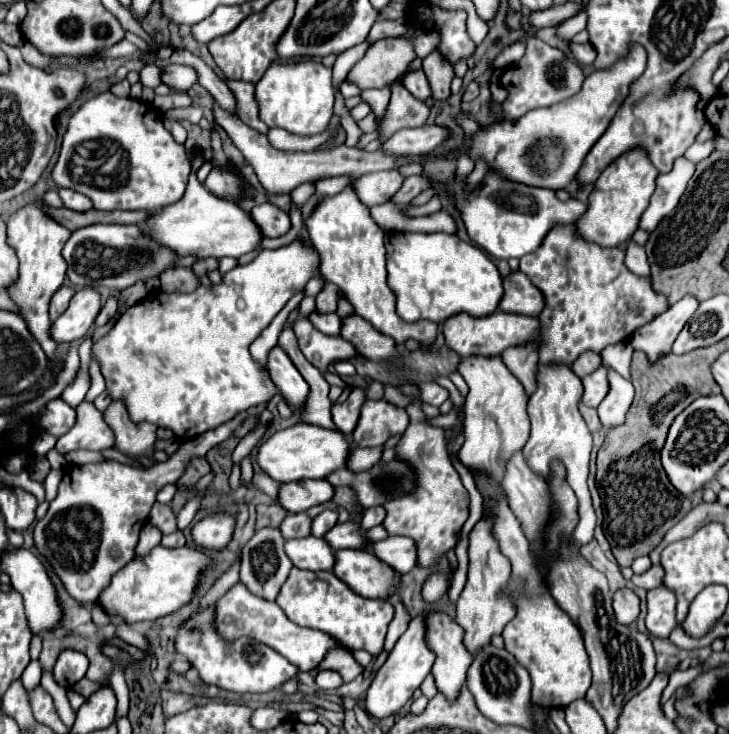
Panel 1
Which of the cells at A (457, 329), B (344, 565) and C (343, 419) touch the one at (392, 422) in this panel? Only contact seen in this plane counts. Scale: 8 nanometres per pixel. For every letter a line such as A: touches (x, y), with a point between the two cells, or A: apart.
A: apart
B: apart
C: touches (358, 418)

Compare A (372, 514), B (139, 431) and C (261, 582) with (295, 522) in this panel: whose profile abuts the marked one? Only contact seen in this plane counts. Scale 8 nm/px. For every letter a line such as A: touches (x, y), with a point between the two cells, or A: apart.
A: apart
B: apart
C: touches (281, 533)

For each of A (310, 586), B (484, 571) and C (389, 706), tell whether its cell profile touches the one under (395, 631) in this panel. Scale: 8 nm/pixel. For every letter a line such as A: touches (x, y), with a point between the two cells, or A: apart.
A: touches (389, 622)
B: apart
C: touches (401, 635)

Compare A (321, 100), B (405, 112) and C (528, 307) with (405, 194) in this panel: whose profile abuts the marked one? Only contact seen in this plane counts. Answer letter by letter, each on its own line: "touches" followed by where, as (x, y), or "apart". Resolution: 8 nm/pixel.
A: apart
B: apart
C: apart

